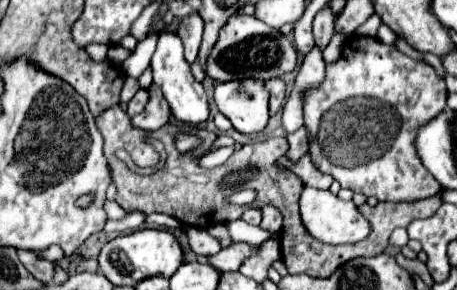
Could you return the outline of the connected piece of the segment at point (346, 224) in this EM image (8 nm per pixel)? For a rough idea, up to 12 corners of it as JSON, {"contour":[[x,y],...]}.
{"contour":[[302,189],[300,217],[314,239],[330,245],[368,237],[352,201]]}

